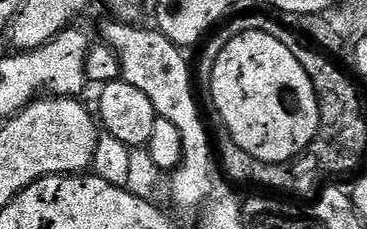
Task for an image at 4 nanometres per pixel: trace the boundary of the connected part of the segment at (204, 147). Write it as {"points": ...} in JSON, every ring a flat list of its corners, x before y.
{"points":[[109,20,101,34,105,37,102,38,104,45,110,46,119,56,121,78,145,93,147,100,155,104,157,117,171,120,171,124,179,128,179,136,183,136,183,160,168,175,169,198,181,210,200,211,210,201,209,193,213,190,215,150,211,138,209,142,201,110,197,107,197,98,193,95,193,78,189,75,191,62,185,59,186,51,167,40,160,30,144,30,141,24,130,24,124,20]]}

